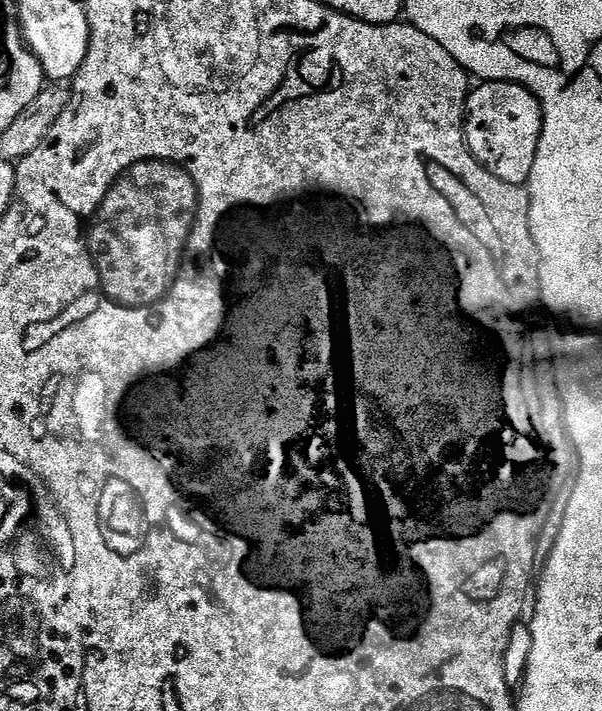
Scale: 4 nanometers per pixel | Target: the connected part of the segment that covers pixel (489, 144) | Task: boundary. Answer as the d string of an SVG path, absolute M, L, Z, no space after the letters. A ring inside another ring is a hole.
M505 80L477 85L469 91L466 105L463 129L468 149L494 178L507 184L527 185L530 170L534 170L534 154L544 121L540 116L540 101L520 84L508 84Z

